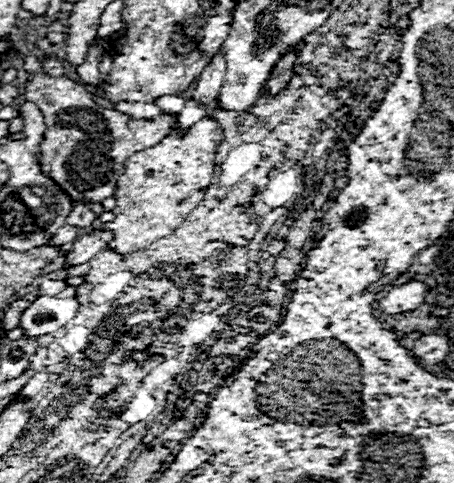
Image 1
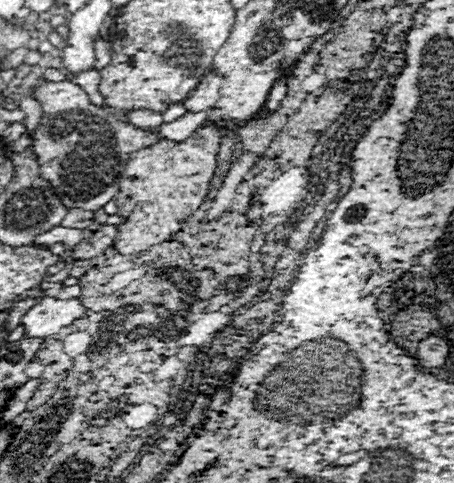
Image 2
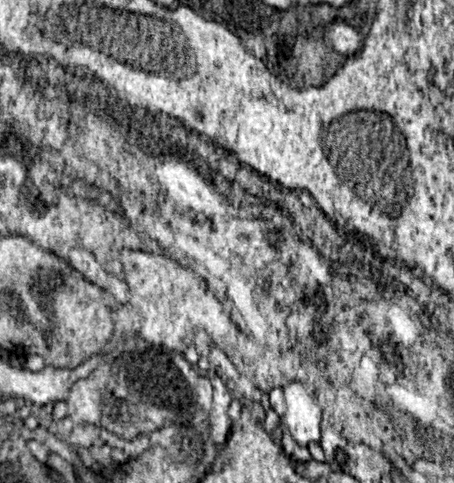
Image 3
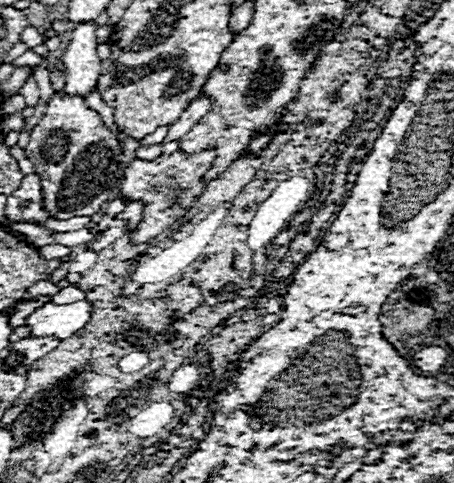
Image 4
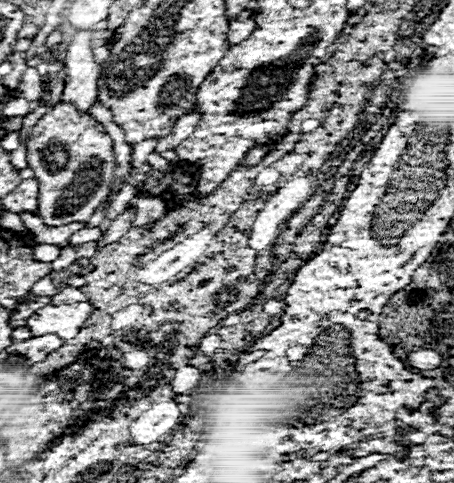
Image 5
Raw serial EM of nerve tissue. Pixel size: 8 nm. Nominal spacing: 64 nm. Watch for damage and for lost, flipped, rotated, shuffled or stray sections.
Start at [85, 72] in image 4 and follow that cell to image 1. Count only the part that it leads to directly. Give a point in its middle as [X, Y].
[85, 19]

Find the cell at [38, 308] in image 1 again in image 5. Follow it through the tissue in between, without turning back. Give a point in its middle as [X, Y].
[67, 321]

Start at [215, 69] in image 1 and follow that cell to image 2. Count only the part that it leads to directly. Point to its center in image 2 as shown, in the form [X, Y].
[207, 94]

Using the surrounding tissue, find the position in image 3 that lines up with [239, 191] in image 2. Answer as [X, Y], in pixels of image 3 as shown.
[177, 229]

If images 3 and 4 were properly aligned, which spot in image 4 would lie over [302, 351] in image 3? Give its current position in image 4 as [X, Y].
[118, 318]

